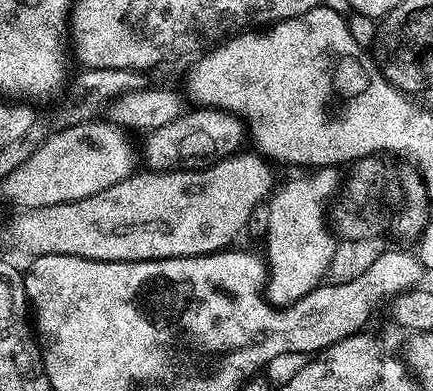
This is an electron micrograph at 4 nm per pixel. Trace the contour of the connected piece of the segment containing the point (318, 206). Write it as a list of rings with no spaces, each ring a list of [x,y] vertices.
[[[321,166],[304,172],[301,178],[288,182],[267,199],[268,206],[268,286],[266,297],[273,306],[293,306],[329,273],[337,239],[326,221],[326,207],[342,182],[341,171],[334,166]]]

